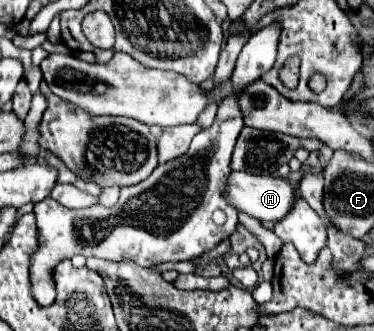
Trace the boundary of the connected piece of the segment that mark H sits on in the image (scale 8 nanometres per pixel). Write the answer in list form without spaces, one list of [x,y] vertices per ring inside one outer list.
[[[232,172],[228,178],[228,188],[226,188],[226,198],[230,204],[234,204],[240,212],[246,212],[260,222],[280,222],[288,212],[292,210],[292,204],[296,202],[296,190],[290,182],[278,176],[254,176],[248,172]]]

